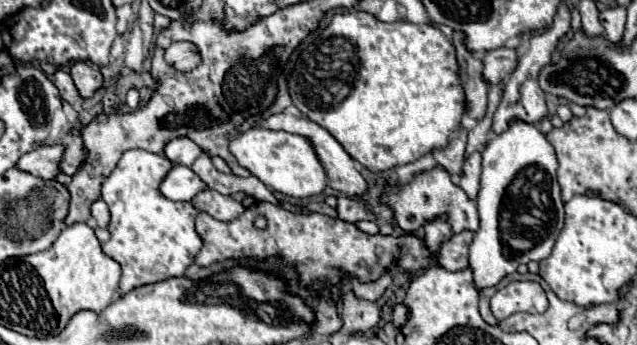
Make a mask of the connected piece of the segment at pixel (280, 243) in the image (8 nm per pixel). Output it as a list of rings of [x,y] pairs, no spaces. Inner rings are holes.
[[[253,202],[237,220],[231,222],[219,222],[209,214],[201,212],[195,220],[195,230],[203,240],[203,248],[195,258],[197,266],[209,266],[225,258],[265,258],[271,254],[279,254],[301,272],[303,284],[313,284],[313,290],[319,290],[323,284],[331,284],[331,288],[337,290],[341,272],[349,272],[351,276],[357,276],[361,282],[377,280],[385,272],[385,268],[393,266],[393,252],[397,248],[401,250],[397,264],[405,270],[417,272],[429,266],[429,252],[425,248],[425,242],[413,234],[405,234],[401,238],[381,234],[369,236],[361,232],[355,224],[333,220],[325,214],[293,214],[271,202]],[[257,214],[263,214],[267,218],[265,230],[257,230],[253,226]]]

